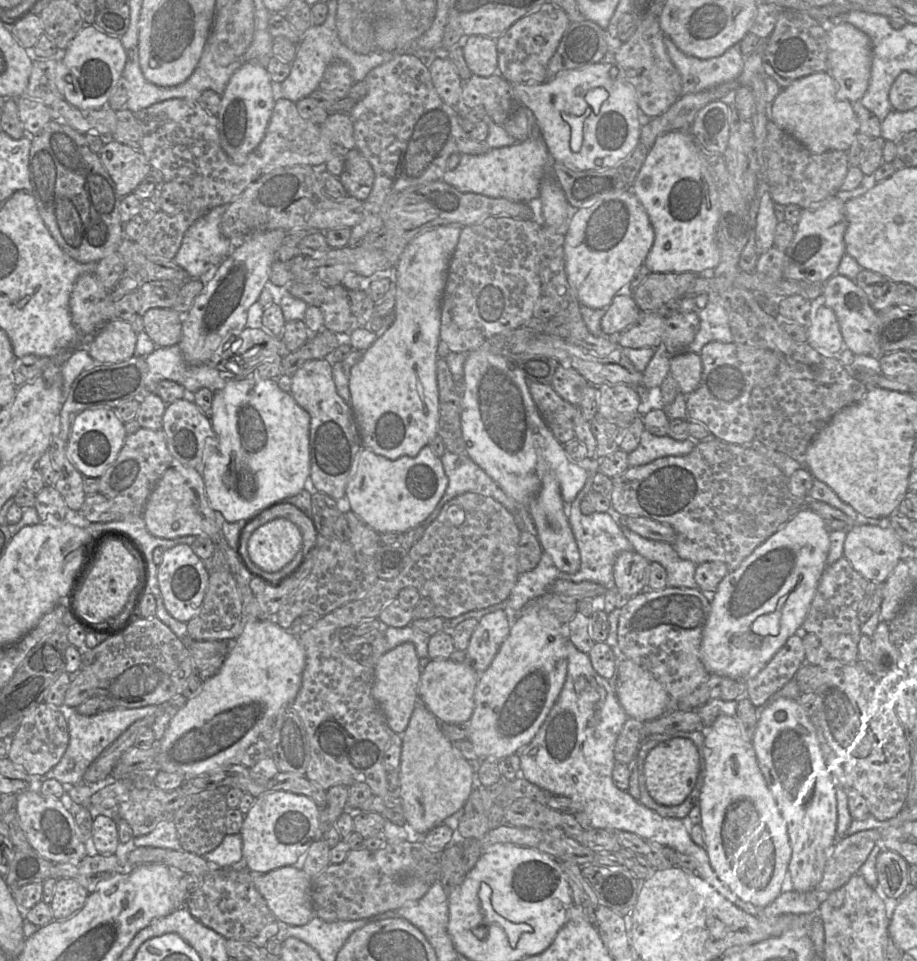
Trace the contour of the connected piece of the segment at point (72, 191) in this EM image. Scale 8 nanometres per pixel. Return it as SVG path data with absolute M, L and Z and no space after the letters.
M51 120L40 133L35 136L30 136L32 143L30 149L30 181L33 187L33 195L36 199L36 204L40 216L42 217L46 227L52 237L56 240L61 249L68 254L72 259L79 263L98 262L101 259L118 251L119 245L124 238L123 223L120 220L120 201L122 197L118 194L116 185L109 173L105 169L99 154L94 153L88 146L85 135L76 131L62 121Z

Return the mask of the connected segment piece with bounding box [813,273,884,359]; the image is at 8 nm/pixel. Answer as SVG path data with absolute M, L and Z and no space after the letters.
M834 274L824 283L822 296L813 300L813 307L822 304L835 312L844 343L855 355L869 355L879 359L884 354L877 338L877 311L872 308L866 293L854 280Z

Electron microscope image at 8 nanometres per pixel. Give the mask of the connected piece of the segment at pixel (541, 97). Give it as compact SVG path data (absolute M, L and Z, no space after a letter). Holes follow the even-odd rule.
M611 58L558 73L552 79L546 79L537 84L511 83L512 94L519 104L529 109L537 123L540 134L546 144L553 162L560 162L566 167L579 171L597 171L612 168L625 160L640 143L641 124L639 121L639 107L636 101L635 89L625 79L622 67L614 65ZM593 88L604 88L608 98L602 103L598 114L593 112L583 123L583 142L579 152L574 153L570 149L570 126L563 120L561 114L567 113L573 116L581 116L588 109L585 95Z

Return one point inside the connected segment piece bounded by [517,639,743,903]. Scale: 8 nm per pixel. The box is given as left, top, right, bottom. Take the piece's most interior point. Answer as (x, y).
(572, 754)

